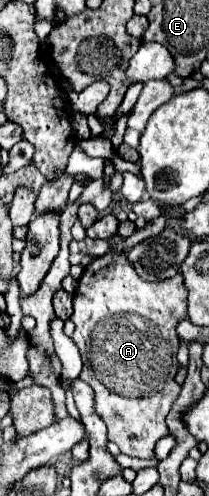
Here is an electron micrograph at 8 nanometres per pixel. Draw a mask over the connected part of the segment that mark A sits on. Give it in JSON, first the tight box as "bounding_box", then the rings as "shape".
{"bounding_box":[71,251,187,459],"shape":[[[111,251],[99,259],[93,259],[75,289],[73,295],[73,315],[75,331],[71,339],[79,347],[83,359],[81,379],[89,383],[95,391],[95,409],[99,417],[107,423],[109,441],[113,441],[121,453],[139,459],[153,459],[155,443],[167,435],[165,417],[175,403],[181,385],[175,383],[177,365],[177,323],[187,315],[187,291],[183,287],[183,277],[167,279],[167,283],[147,283],[135,275],[135,269],[127,263],[127,251]]]}

